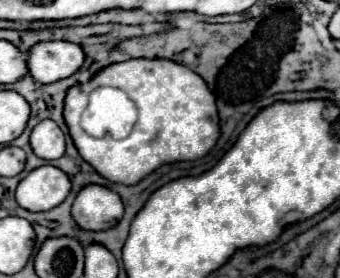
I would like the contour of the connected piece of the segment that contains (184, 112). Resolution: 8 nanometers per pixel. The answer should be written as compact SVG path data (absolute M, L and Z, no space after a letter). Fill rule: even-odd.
M134 58L110 64L94 74L86 84L68 88L64 98L64 120L80 156L104 178L120 184L136 184L166 162L202 158L218 140L216 102L206 82L188 66L164 58ZM98 86L116 86L124 90L138 106L138 122L124 140L92 138L80 128L80 114L88 104L90 90Z

